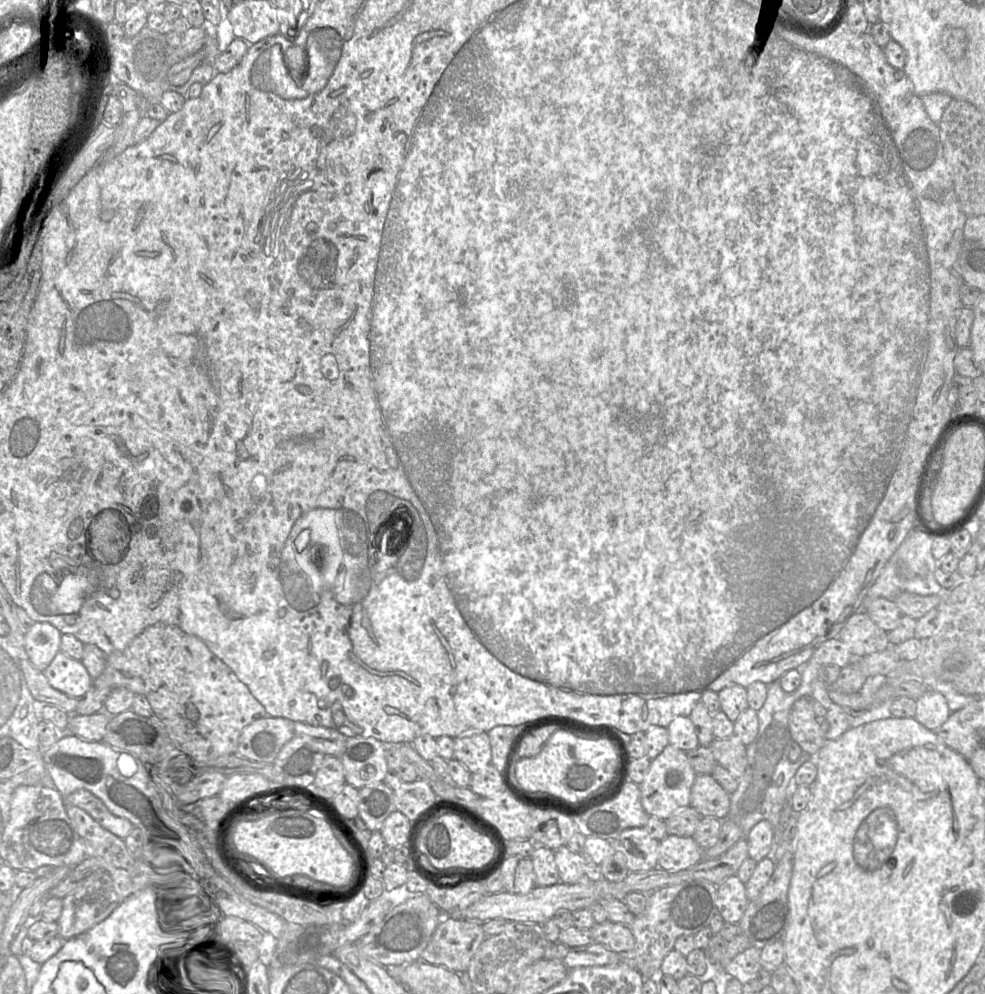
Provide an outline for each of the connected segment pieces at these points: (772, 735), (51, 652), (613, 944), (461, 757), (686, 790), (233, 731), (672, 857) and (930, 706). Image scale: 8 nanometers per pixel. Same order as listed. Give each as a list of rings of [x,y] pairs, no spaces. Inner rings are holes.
[[[813,657],[796,669],[801,675],[801,684],[792,692],[785,692],[777,681],[767,685],[767,697],[757,711],[759,728],[755,739],[746,746],[747,766],[738,779],[737,789],[730,794],[727,818],[734,821],[746,835],[758,822],[768,820],[772,825],[784,803],[790,800],[794,788],[794,776],[802,763],[791,762],[788,756],[792,738],[789,731],[789,713],[801,697],[811,694],[811,684],[818,679],[821,664]]]
[[[35,622],[24,636],[30,663],[42,671],[60,652],[62,633],[49,623]]]
[[[606,921],[593,927],[594,943],[599,943],[616,953],[631,953],[635,940],[629,926]]]
[[[486,732],[467,733],[454,738],[454,759],[471,773],[491,764],[491,758],[491,745]]]
[[[667,745],[665,749],[651,760],[649,769],[639,784],[641,804],[649,816],[667,820],[681,808],[690,806],[690,794],[696,773],[692,769],[686,752]]]
[[[159,624],[148,627],[137,637],[135,637],[123,650],[108,655],[103,673],[97,679],[92,680],[92,685],[87,694],[82,699],[79,699],[75,714],[92,715],[96,712],[100,712],[103,710],[105,699],[112,691],[115,690],[126,690],[136,699],[140,699],[142,702],[148,705],[149,713],[159,721],[166,733],[170,744],[170,751],[171,749],[175,749],[204,759],[215,759],[221,756],[236,754],[239,738],[244,729],[258,719],[269,717],[265,708],[251,694],[248,687],[242,683],[236,677],[236,675],[209,650],[207,645],[201,639],[194,635],[185,633],[177,626]]]
[[[667,835],[659,842],[658,867],[666,871],[681,871],[700,862],[703,852],[692,837]]]
[[[929,689],[916,700],[914,718],[928,730],[936,731],[950,714],[945,697],[937,691]]]

